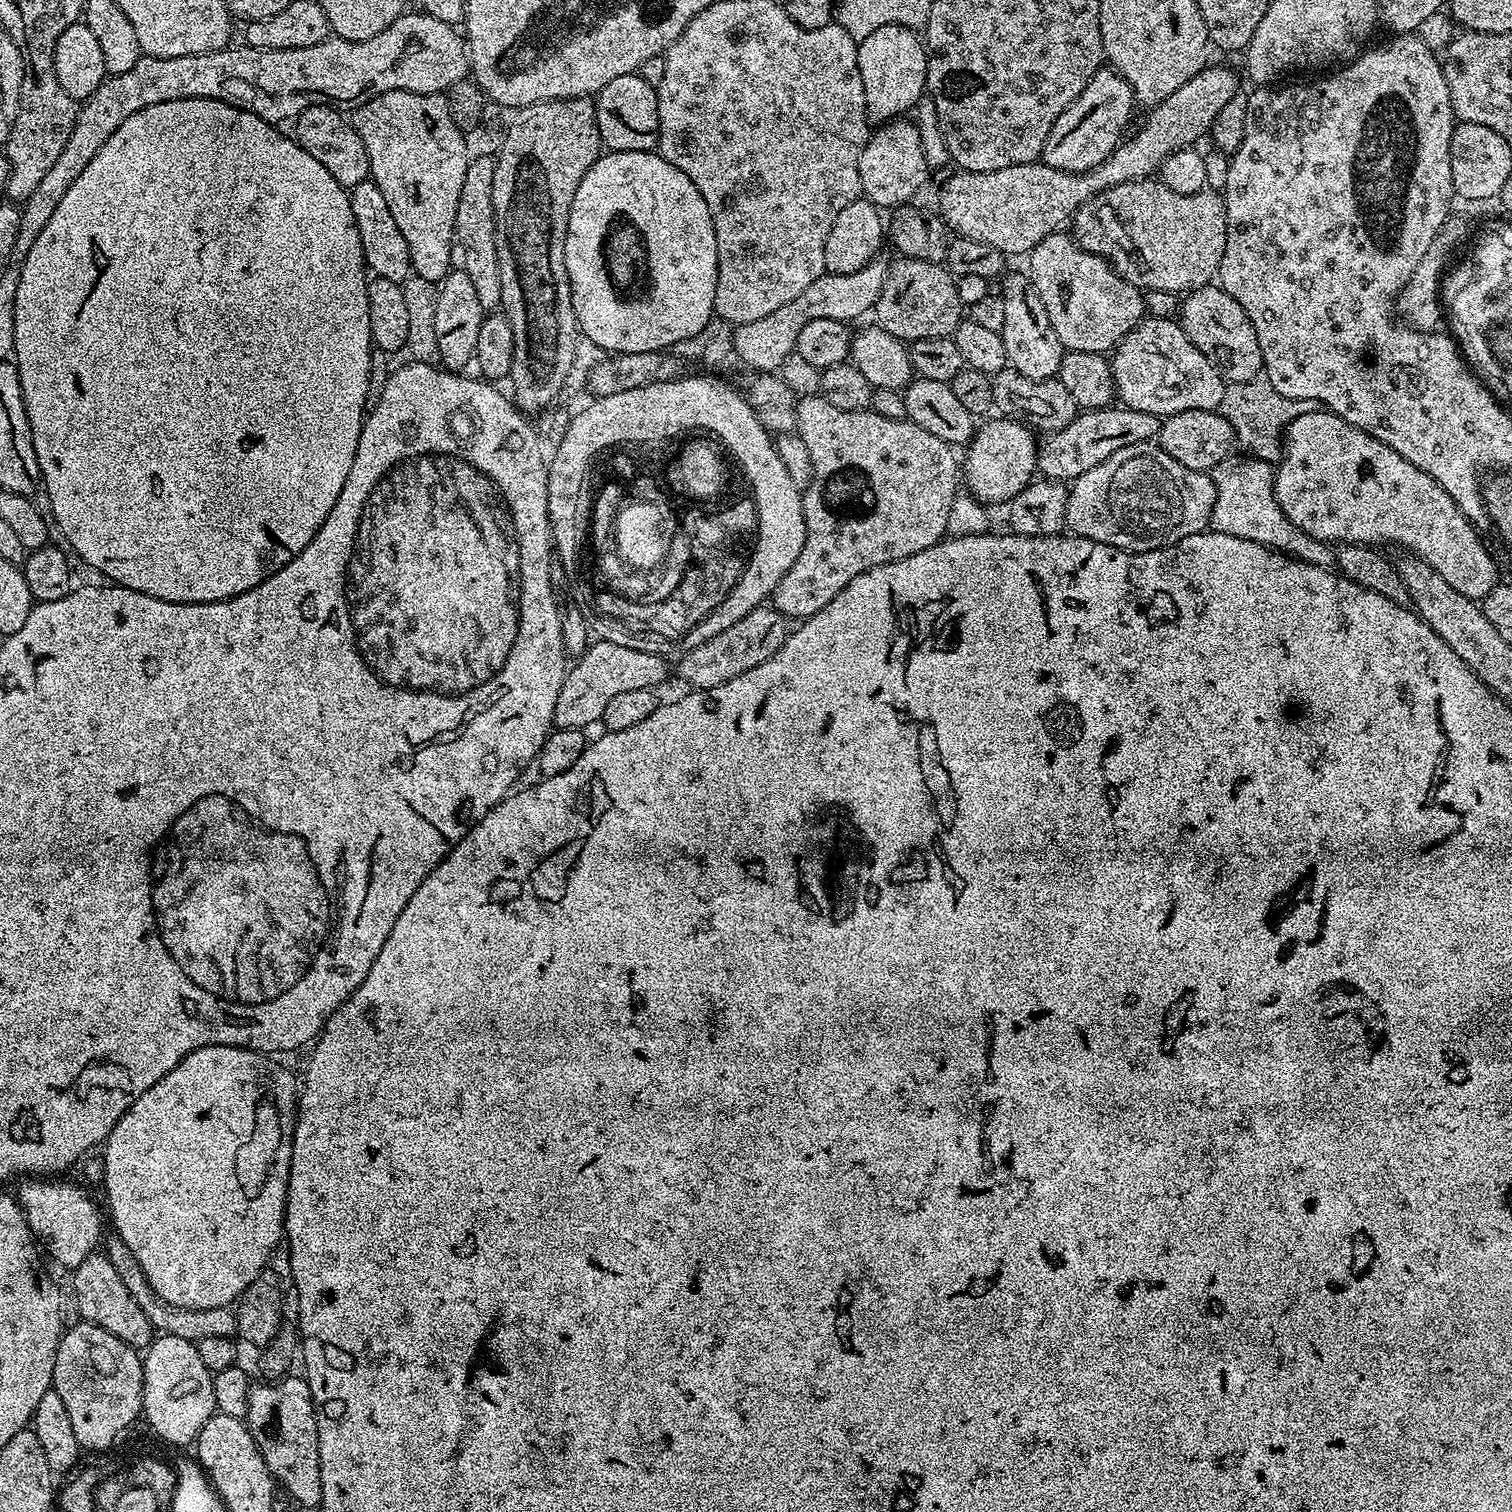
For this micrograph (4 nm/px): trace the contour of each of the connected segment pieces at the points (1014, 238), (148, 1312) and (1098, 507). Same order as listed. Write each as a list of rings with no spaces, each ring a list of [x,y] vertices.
[[[1215,66],[1204,68],[1198,74],[1194,74],[1190,82],[1178,86],[1174,94],[1170,94],[1155,105],[1149,111],[1152,113],[1145,118],[1144,125],[1133,134],[1132,140],[1125,139],[1112,151],[1112,156],[1106,158],[1106,162],[1094,166],[1094,170],[1089,172],[1063,172],[1054,170],[1043,162],[1006,166],[1006,170],[997,172],[953,171],[953,176],[945,182],[944,189],[940,192],[939,215],[956,236],[965,236],[974,242],[985,243],[1008,258],[1020,255],[1023,257],[1050,233],[1063,229],[1090,197],[1122,182],[1151,177],[1170,154],[1174,154],[1180,148],[1195,145],[1197,143],[1195,140],[1200,140],[1203,136],[1205,139],[1211,133],[1214,118],[1218,118],[1222,106],[1226,106],[1226,102],[1230,102],[1230,98],[1237,96],[1240,91],[1240,80],[1236,77],[1234,69],[1215,68]]]
[[[115,1232],[109,1233],[108,1238],[105,1237],[102,1248],[105,1256],[110,1258],[110,1262],[113,1263],[114,1270],[121,1276],[126,1290],[134,1298],[134,1302],[141,1307],[142,1312],[150,1320],[155,1331],[163,1335],[185,1338],[185,1340],[192,1343],[204,1337],[233,1337],[237,1333],[235,1311],[229,1307],[215,1308],[214,1310],[186,1310],[185,1307],[173,1307],[168,1302],[159,1299],[154,1294],[154,1290],[150,1286],[138,1258],[134,1257],[134,1252],[126,1246],[125,1240]]]
[[[1138,442],[1134,446],[1114,450],[1106,462],[1094,466],[1094,470],[1086,470],[1086,474],[1071,481],[1067,527],[1082,538],[1124,548],[1127,552],[1153,552],[1155,548],[1165,548],[1182,538],[1190,538],[1190,534],[1205,531],[1211,522],[1214,506],[1215,484],[1209,473],[1182,466],[1182,462],[1170,458],[1159,443]]]

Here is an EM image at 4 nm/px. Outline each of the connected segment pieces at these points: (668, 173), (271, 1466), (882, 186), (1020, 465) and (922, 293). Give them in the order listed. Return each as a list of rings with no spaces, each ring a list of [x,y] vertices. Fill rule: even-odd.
[[[608,152],[602,154],[586,170],[586,178],[582,178],[582,186],[578,186],[578,194],[574,194],[574,202],[570,206],[568,233],[566,234],[566,274],[572,287],[572,305],[576,315],[579,331],[592,344],[597,344],[608,354],[621,352],[663,352],[676,342],[693,338],[706,326],[714,316],[714,290],[718,278],[718,250],[714,238],[714,222],[710,214],[710,206],[706,206],[706,198],[698,194],[698,186],[678,170],[666,158],[650,152]]]
[[[291,1374],[272,1383],[253,1383],[246,1423],[250,1434],[258,1437],[260,1452],[273,1481],[288,1491],[294,1503],[312,1510],[319,1509],[322,1502],[322,1466],[318,1454],[318,1418],[307,1379],[303,1375]],[[260,1408],[268,1408],[261,1424]]]
[[[908,118],[889,120],[869,135],[862,158],[858,158],[858,178],[861,193],[881,210],[891,210],[913,199],[912,195],[928,180],[928,156],[919,130]]]
[[[1000,418],[1004,420],[989,419],[989,424],[981,423],[977,427],[976,435],[972,437],[967,445],[968,457],[962,460],[962,480],[964,480],[973,496],[985,506],[992,504],[1003,505],[1005,502],[1014,499],[1020,491],[1032,483],[1038,472],[1038,439],[1037,433],[1029,428],[1027,423],[1016,418]]]
[[[905,256],[891,261],[874,317],[875,323],[894,334],[894,338],[911,342],[922,338],[952,336],[965,312],[965,305],[958,298],[956,280],[944,264],[922,262],[918,258]]]

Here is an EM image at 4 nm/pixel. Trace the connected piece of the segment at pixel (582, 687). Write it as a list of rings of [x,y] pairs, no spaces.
[[[596,640],[589,643],[575,661],[576,665],[567,669],[564,685],[558,694],[558,706],[554,706],[553,725],[557,728],[578,728],[583,730],[590,722],[602,718],[606,706],[625,690],[659,689],[659,684],[670,676],[670,664],[658,654],[645,654],[642,650],[630,650],[614,642]]]

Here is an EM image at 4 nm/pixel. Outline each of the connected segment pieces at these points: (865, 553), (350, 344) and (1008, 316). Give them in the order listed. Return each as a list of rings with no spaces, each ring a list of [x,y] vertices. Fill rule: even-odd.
[[[823,395],[805,396],[796,406],[796,432],[806,444],[809,450],[810,462],[812,463],[813,477],[810,483],[803,489],[802,510],[804,511],[804,521],[806,522],[806,538],[802,546],[802,554],[798,554],[798,559],[794,561],[794,566],[778,582],[778,586],[772,591],[770,597],[771,607],[777,608],[786,618],[791,618],[796,622],[803,622],[808,617],[818,614],[822,606],[834,602],[838,594],[851,580],[858,578],[866,570],[874,566],[882,566],[890,562],[898,562],[902,558],[910,558],[910,554],[918,554],[918,550],[926,550],[930,546],[937,544],[939,540],[945,539],[950,522],[950,510],[954,504],[955,496],[958,491],[958,456],[956,460],[957,449],[953,445],[942,442],[938,434],[930,434],[930,430],[922,430],[922,426],[915,424],[913,420],[883,417],[871,410],[863,412],[851,412],[850,410],[838,410],[830,401],[825,400]]]
[[[175,100],[174,102],[158,102],[158,106],[146,106],[146,110],[138,110],[138,114],[130,114],[110,138],[90,158],[90,166],[74,178],[74,186],[66,190],[62,202],[50,214],[50,222],[42,229],[42,234],[34,238],[34,246],[26,254],[19,265],[20,281],[16,295],[16,313],[14,314],[14,334],[18,345],[18,367],[26,414],[30,422],[30,434],[34,442],[34,454],[38,458],[42,492],[48,495],[48,504],[52,507],[51,519],[60,527],[64,535],[63,543],[73,553],[77,552],[90,567],[105,576],[105,581],[113,585],[138,590],[147,596],[153,596],[175,604],[213,604],[219,600],[229,600],[238,594],[246,594],[246,590],[254,590],[266,578],[270,578],[282,566],[289,564],[318,534],[322,522],[334,510],[334,502],[338,502],[338,494],[342,494],[342,485],[346,483],[346,474],[350,474],[350,465],[354,463],[354,450],[358,450],[358,438],[364,428],[366,419],[366,390],[374,345],[370,334],[370,318],[368,317],[368,280],[366,265],[362,254],[362,242],[358,238],[358,226],[354,222],[352,197],[341,184],[330,178],[330,170],[318,162],[318,158],[310,158],[306,150],[291,135],[283,136],[281,129],[268,124],[254,113],[230,106],[221,100]]]
[[[1027,275],[1003,277],[1004,280],[1004,328],[1002,335],[1009,365],[1017,368],[1026,378],[1051,380],[1060,371],[1062,349],[1058,334],[1050,326],[1050,318],[1038,298],[1036,288]]]

